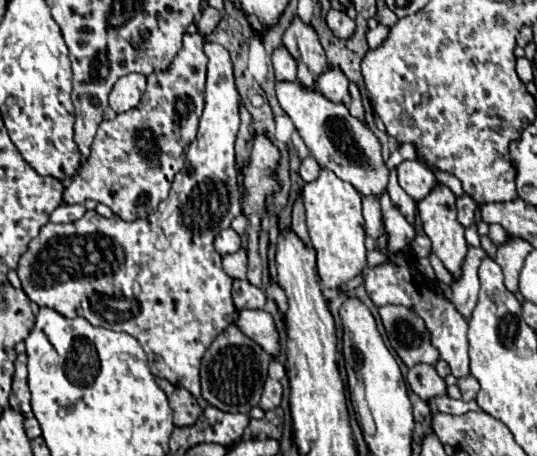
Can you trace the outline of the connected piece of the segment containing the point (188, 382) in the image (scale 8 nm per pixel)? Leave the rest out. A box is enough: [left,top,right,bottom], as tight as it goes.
[17,42,241,408]

